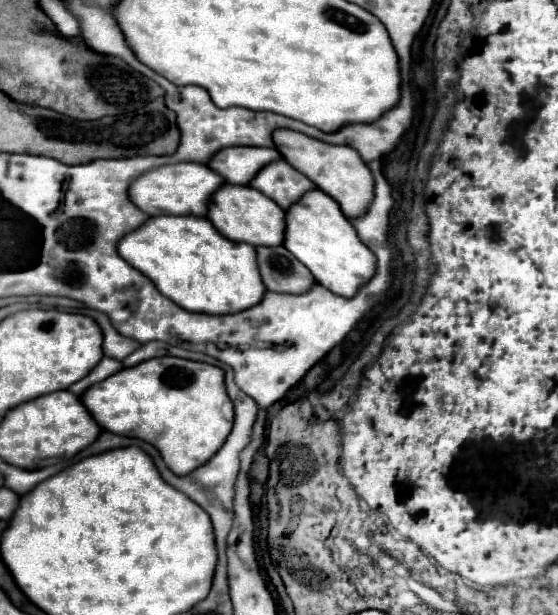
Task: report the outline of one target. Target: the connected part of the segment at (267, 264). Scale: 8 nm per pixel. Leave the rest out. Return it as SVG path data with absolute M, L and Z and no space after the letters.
M282 245L256 247L256 263L266 289L278 293L308 291L314 283L312 273Z

